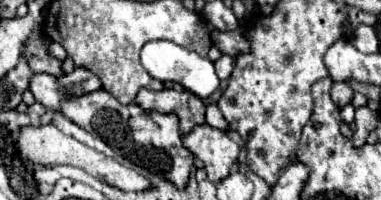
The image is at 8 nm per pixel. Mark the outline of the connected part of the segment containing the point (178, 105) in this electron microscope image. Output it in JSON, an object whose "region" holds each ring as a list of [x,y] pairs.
{"region":[[[140,89],[136,95],[136,103],[148,111],[158,113],[176,113],[180,119],[180,133],[186,135],[192,131],[192,127],[204,123],[204,101],[196,97],[190,91],[178,91],[178,89],[162,89],[162,91],[150,91]]]}

